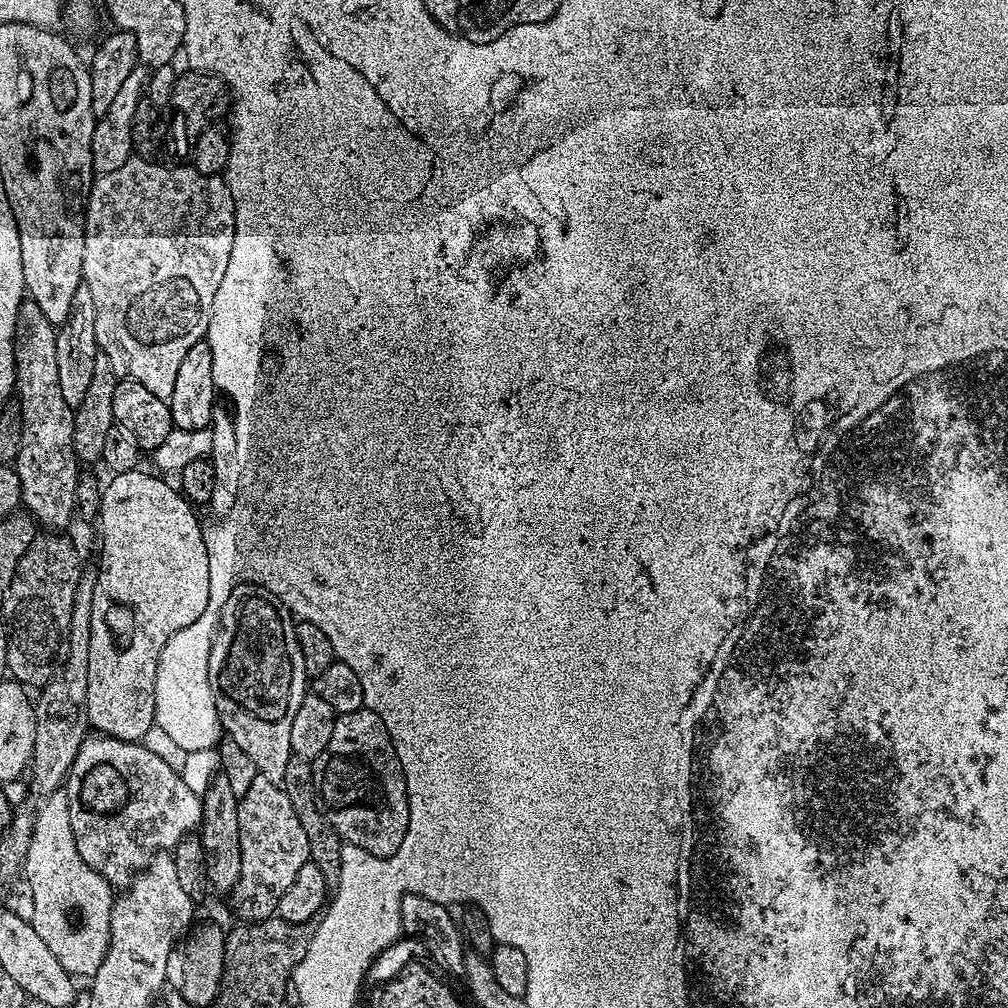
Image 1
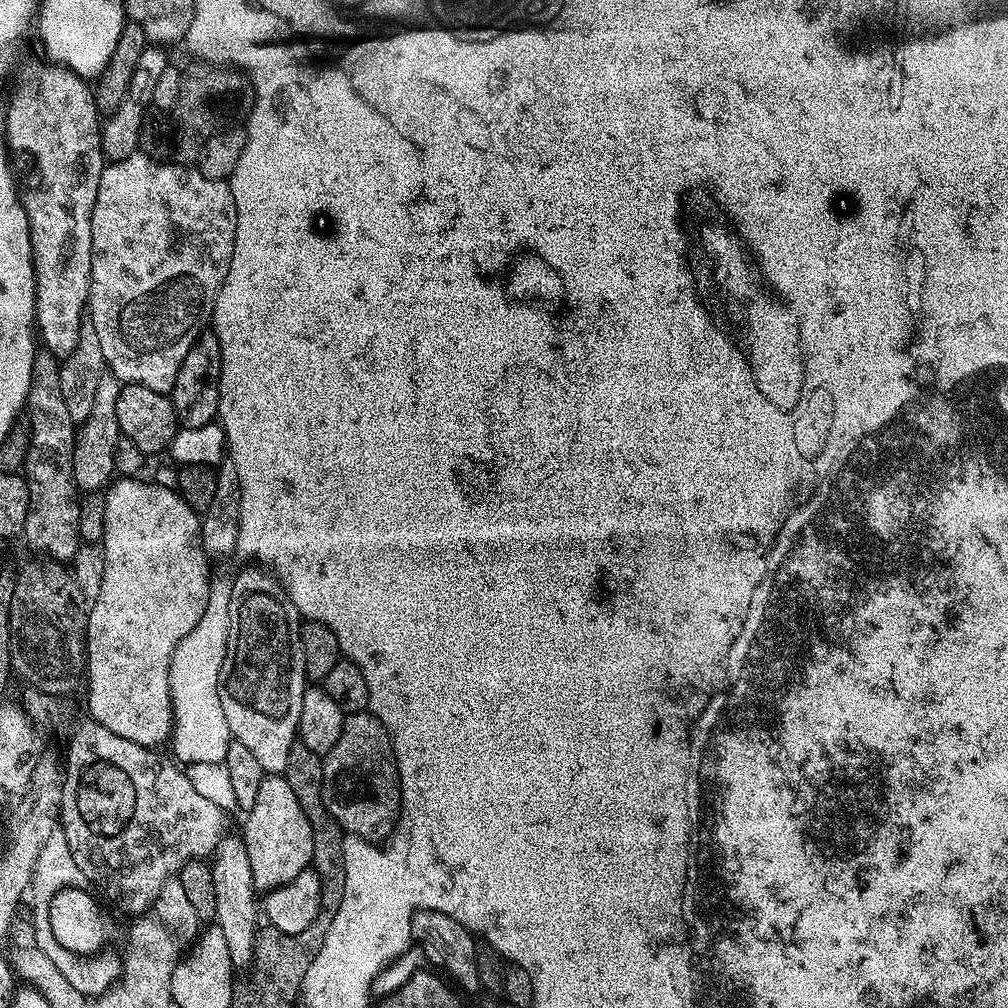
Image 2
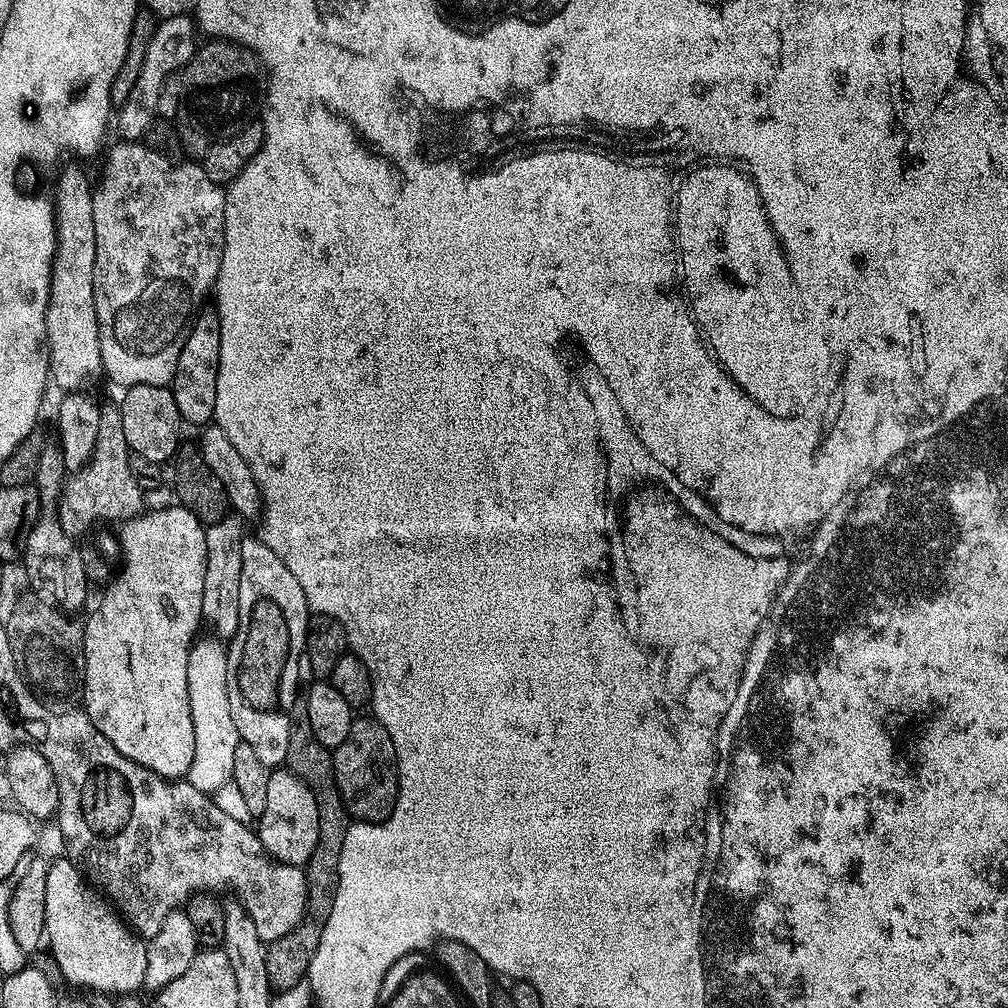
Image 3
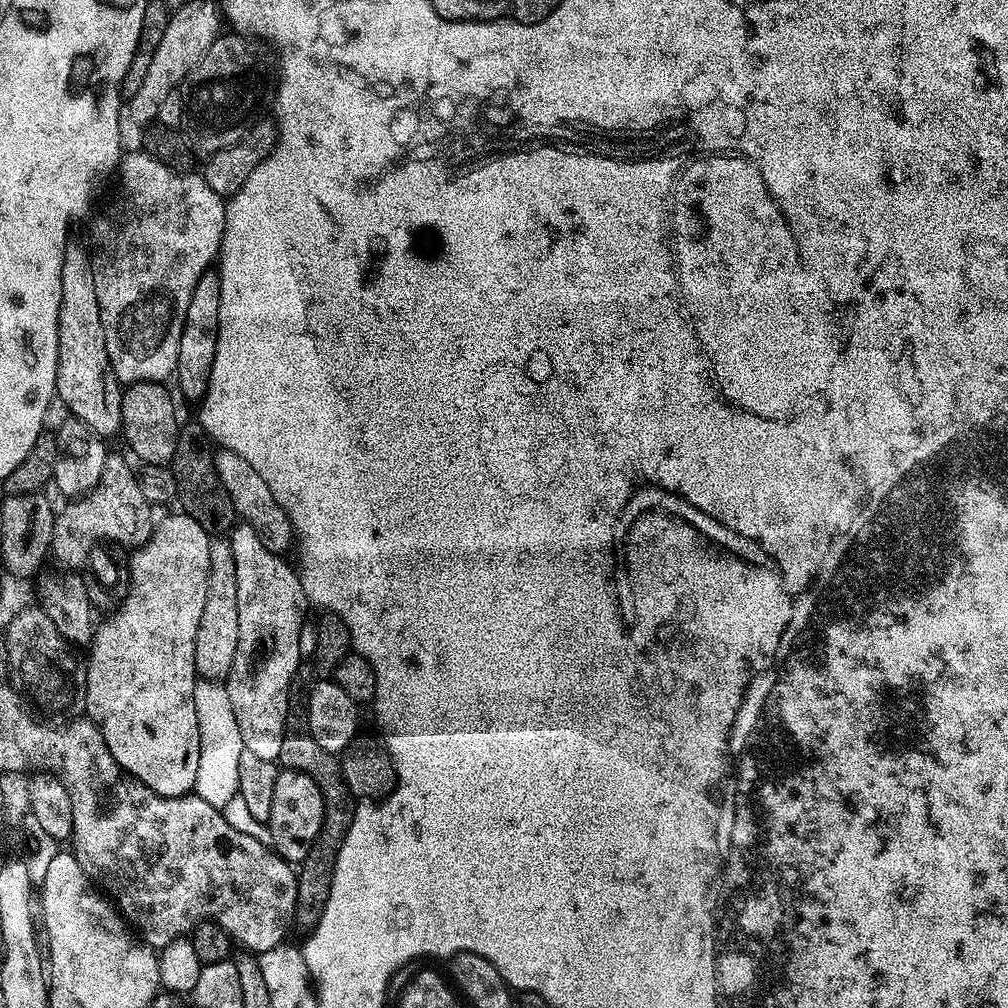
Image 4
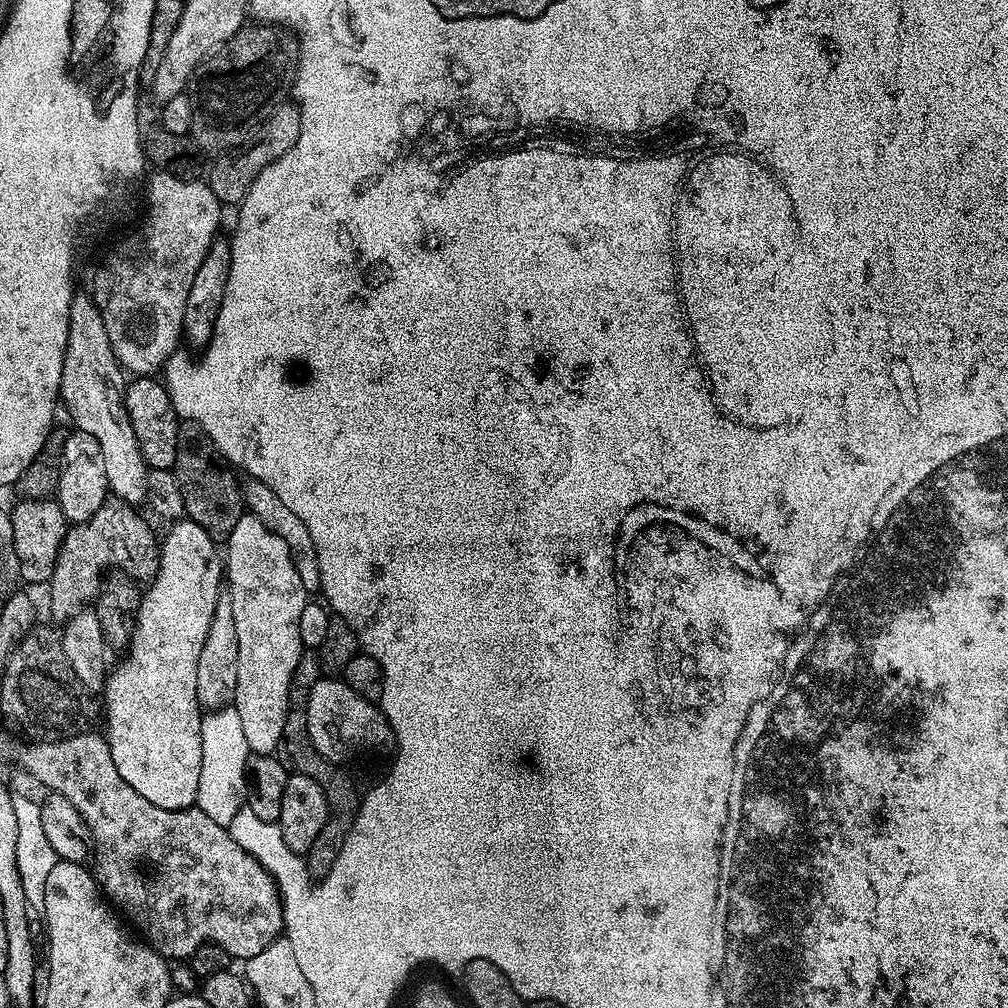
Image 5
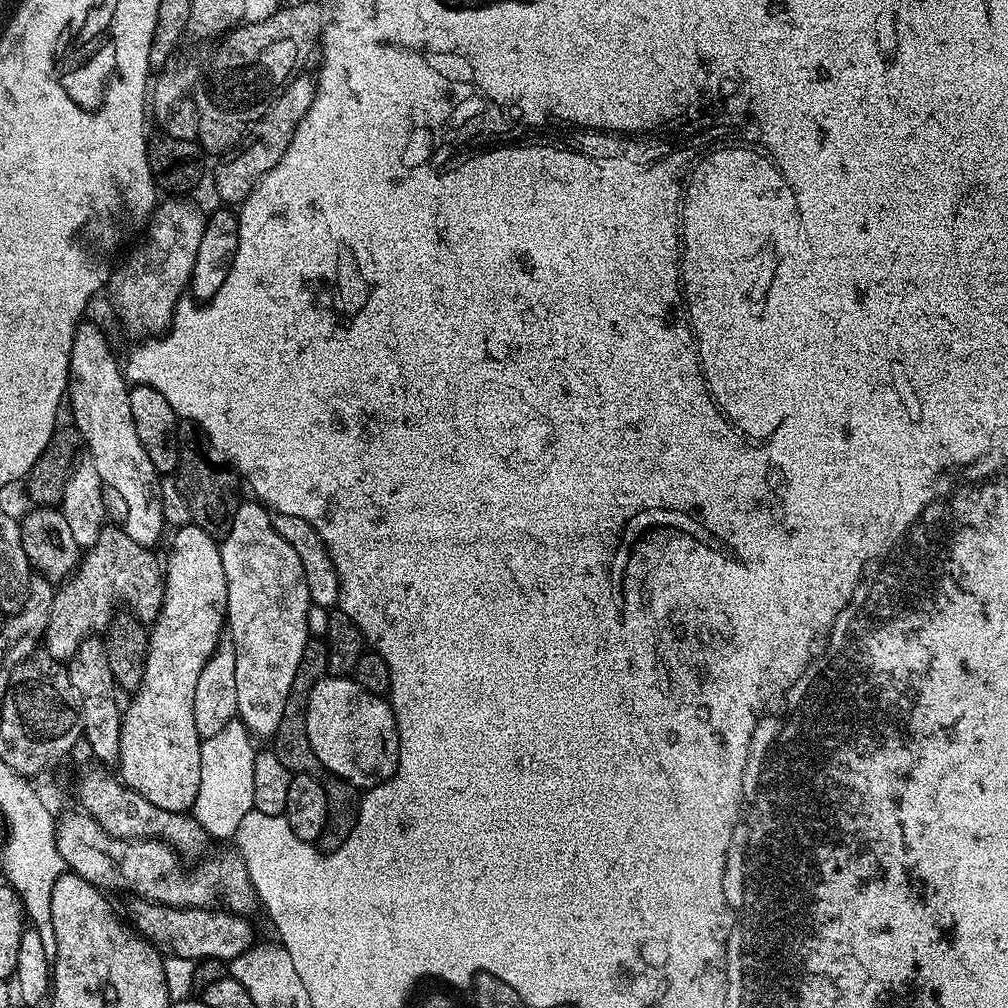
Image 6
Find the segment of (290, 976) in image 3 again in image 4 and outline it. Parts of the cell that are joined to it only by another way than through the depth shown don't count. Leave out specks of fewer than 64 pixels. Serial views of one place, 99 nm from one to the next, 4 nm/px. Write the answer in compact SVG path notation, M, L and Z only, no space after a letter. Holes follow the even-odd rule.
M301 666L296 669L288 691L288 713L286 714L286 729L288 733L282 738L282 750L278 761L281 769L293 768L302 774L310 774L318 790L322 790L324 803L324 821L322 830L318 830L318 838L314 838L314 846L310 854L301 860L296 877L296 920L319 921L328 896L332 893L332 871L336 868L338 854L342 850L342 842L346 842L346 834L354 822L357 801L346 786L344 775L340 769L339 759L333 753L322 750L318 742L309 736L308 731L308 694L314 683L314 672L311 667Z

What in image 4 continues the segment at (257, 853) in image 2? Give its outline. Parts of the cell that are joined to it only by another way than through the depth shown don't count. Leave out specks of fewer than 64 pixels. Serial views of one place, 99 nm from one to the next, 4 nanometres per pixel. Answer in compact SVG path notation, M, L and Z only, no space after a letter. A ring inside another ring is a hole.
M293 768L281 770L278 782L274 782L274 799L270 805L270 818L267 822L268 840L272 851L289 864L299 865L300 861L306 858L306 854L310 854L314 838L318 838L318 830L322 830L323 821L322 790L318 790L314 778Z

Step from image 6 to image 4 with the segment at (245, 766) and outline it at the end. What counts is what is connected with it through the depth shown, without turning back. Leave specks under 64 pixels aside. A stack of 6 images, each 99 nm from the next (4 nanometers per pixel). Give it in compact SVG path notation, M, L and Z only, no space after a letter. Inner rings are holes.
M212 680L208 688L204 688L204 692L200 692L196 686L194 702L199 726L197 743L200 748L193 791L203 801L209 802L215 808L223 809L226 802L237 795L239 755L244 749L241 730L238 729L229 692L223 683Z

